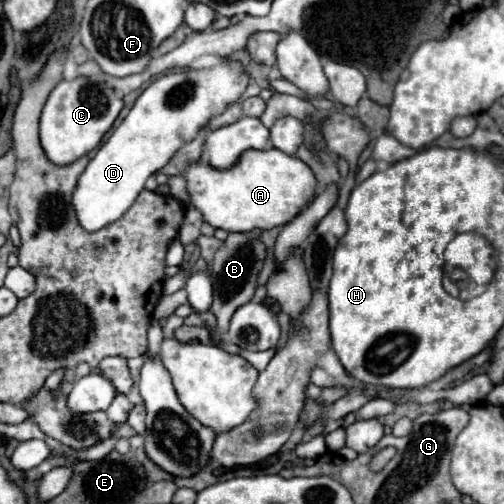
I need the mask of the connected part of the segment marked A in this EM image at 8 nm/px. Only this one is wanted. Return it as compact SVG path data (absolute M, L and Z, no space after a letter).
M276 148L270 150L246 150L238 158L238 164L234 168L218 170L210 164L204 164L202 160L190 162L184 172L186 178L186 192L188 192L188 206L196 208L204 222L208 222L212 228L222 228L226 232L248 232L248 230L268 230L280 224L288 224L298 216L298 212L314 198L314 188L316 188L316 178L312 170L296 156L288 156Z

